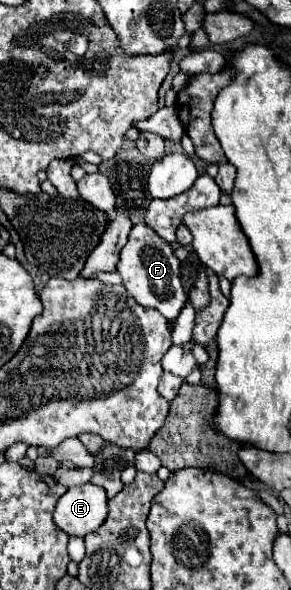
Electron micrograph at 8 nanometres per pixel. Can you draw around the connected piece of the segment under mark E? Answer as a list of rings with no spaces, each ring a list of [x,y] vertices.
[[[91,482],[69,488],[57,502],[53,522],[67,536],[85,536],[107,518],[107,496]]]

